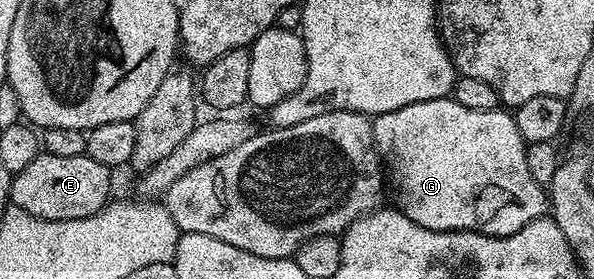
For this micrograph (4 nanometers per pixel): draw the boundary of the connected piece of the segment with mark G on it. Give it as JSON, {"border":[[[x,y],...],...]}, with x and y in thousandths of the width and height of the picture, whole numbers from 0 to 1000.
{"border":[[[761,351],[749,358],[715,358],[680,380],[665,401],[648,401],[628,419],[630,520],[636,530],[636,552],[646,606],[648,642],[653,649],[653,674],[663,685],[662,728],[670,756],[678,760],[700,810],[714,810],[714,824],[734,824],[736,832],[806,832],[816,846],[854,846],[869,839],[889,796],[907,789],[923,760],[923,688],[914,663],[896,638],[889,609],[889,566],[886,563],[886,505],[879,498],[875,466],[869,466],[869,437],[864,412],[852,394],[788,394],[788,380],[774,380]]]}

